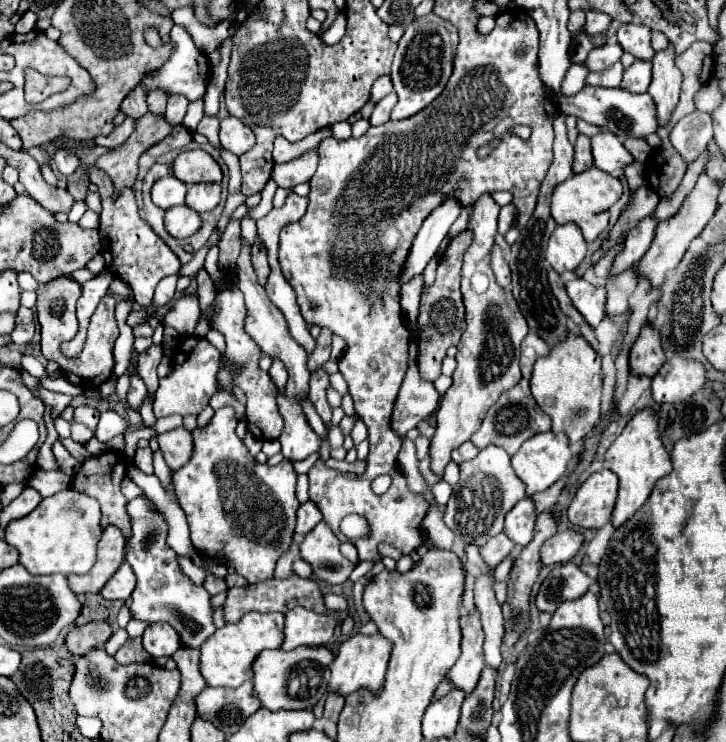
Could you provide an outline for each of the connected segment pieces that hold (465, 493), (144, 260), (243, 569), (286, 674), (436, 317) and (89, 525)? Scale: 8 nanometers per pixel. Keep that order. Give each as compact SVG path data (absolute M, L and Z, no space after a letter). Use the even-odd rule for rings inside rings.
M487 446L473 460L461 462L459 470L461 478L453 486L453 494L445 508L445 524L465 544L483 546L503 530L503 518L525 496L525 486L511 468L511 456L499 446Z
M89 168L89 178L99 186L101 202L103 202L103 212L101 212L101 226L99 226L99 236L103 242L101 256L105 258L107 270L121 278L123 282L129 284L129 288L135 292L135 302L139 306L149 306L155 286L159 284L161 278L179 272L181 262L175 256L175 252L151 230L151 226L139 218L137 214L137 204L133 190L121 190L119 196L115 196L115 184L103 170L99 168Z
M223 406L215 410L213 420L205 428L195 428L193 456L183 468L177 470L177 484L173 482L173 486L177 486L175 494L187 514L193 546L211 558L233 560L237 574L241 574L249 584L255 584L273 578L273 570L279 556L291 544L295 530L295 512L299 508L299 500L295 496L297 472L293 470L291 460L283 460L277 466L259 464L235 434L235 426L235 410L231 406Z
M325 646L297 648L291 652L263 650L253 662L253 696L261 700L261 706L277 710L309 710L329 690L329 664L333 654Z
M465 230L461 234L457 234L445 254L439 260L439 268L437 268L437 278L435 284L429 286L427 290L423 290L421 296L421 310L419 310L419 344L417 344L417 366L419 366L419 374L423 380L433 382L439 374L441 374L441 360L445 358L445 352L449 346L455 346L465 330L465 310L463 310L463 300L461 300L461 292L459 292L459 282L461 282L461 260L463 254L467 250L467 246L471 244L471 232Z
M69 488L43 498L31 514L11 520L5 528L5 540L19 550L19 564L31 574L87 574L95 564L95 546L103 530L99 518L99 502Z

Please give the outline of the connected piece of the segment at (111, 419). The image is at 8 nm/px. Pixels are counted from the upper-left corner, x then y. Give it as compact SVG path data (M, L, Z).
M107 410L107 412L101 414L101 420L99 420L97 430L95 430L95 438L97 438L99 442L109 442L113 436L125 434L127 430L129 430L129 426L125 426L123 418L117 416L117 412Z

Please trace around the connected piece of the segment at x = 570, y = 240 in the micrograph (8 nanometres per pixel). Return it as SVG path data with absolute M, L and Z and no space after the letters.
M577 224L557 226L549 238L545 258L555 272L575 270L587 254L587 242Z

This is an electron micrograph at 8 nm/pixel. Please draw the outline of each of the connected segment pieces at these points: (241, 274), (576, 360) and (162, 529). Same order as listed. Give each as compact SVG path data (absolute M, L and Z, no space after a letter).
M241 238L241 254L237 258L237 288L243 292L245 296L245 308L247 308L247 316L245 316L245 332L257 342L257 346L263 350L263 354L271 356L271 358L277 358L285 364L287 372L289 372L289 384L287 384L287 396L291 398L297 398L301 400L307 390L309 390L309 370L305 366L307 362L307 352L291 338L289 334L289 328L287 328L287 322L281 314L279 308L273 306L273 302L267 298L267 292L265 288L257 282L257 274L253 270L253 264L251 264L251 246L245 238Z
M567 336L567 342L553 348L547 358L539 358L531 376L531 392L535 402L553 420L553 432L565 432L569 444L583 440L601 416L601 358L581 336Z
M135 498L127 504L127 512L133 520L133 538L129 542L127 562L131 564L137 586L131 594L131 614L137 620L169 622L183 638L183 644L199 648L213 632L213 606L211 594L205 588L195 586L179 568L175 550L167 546L167 524L163 516L153 508L151 500Z

